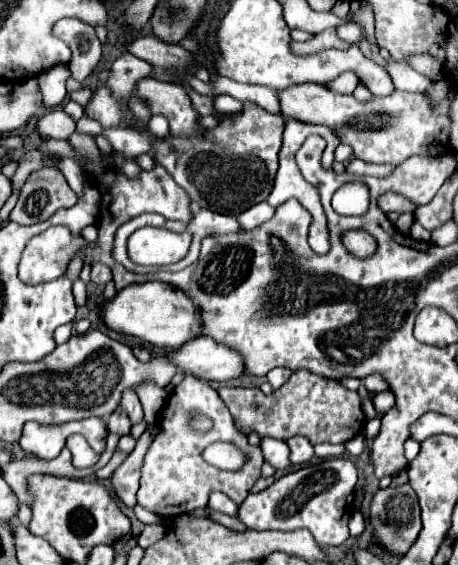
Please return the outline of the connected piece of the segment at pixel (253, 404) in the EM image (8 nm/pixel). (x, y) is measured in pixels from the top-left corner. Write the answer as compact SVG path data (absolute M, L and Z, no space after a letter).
M296 371L292 377L276 389L272 395L264 395L260 389L224 387L218 389L224 405L236 421L240 433L256 431L260 437L290 439L294 435L304 435L310 443L346 443L358 435L364 425L364 413L360 409L360 397L356 391L348 391L340 381L314 377L310 371Z

